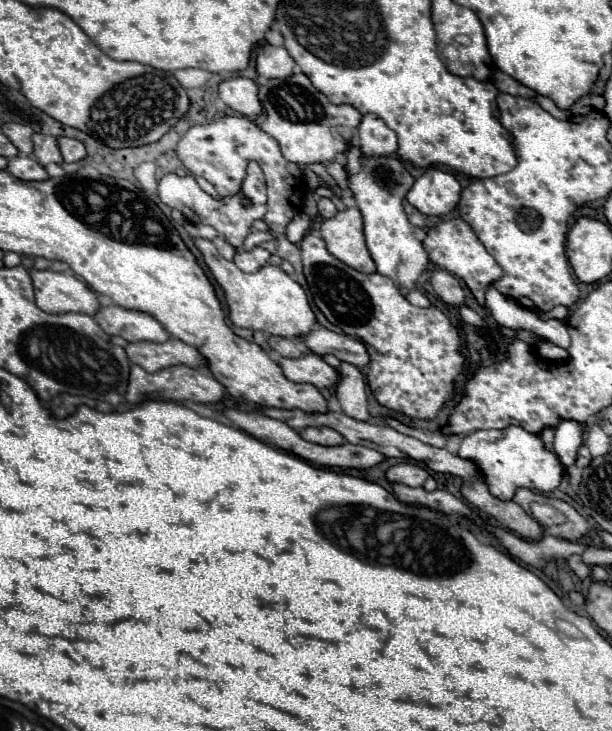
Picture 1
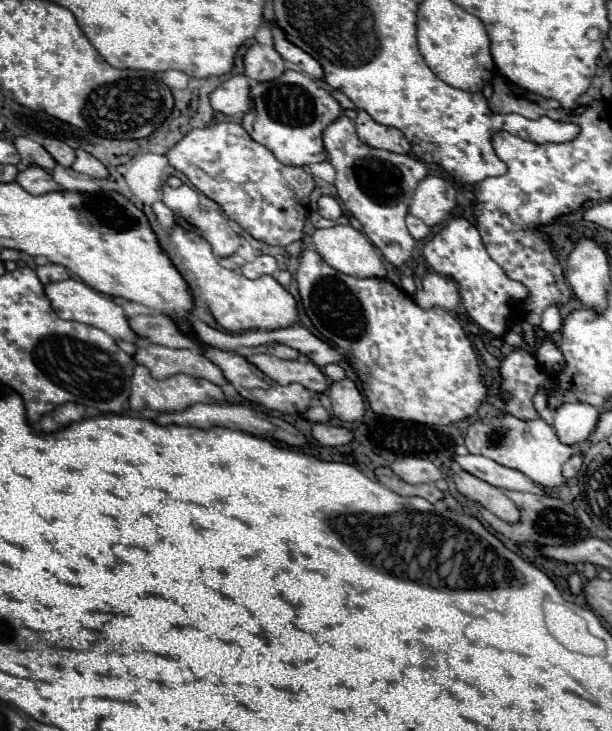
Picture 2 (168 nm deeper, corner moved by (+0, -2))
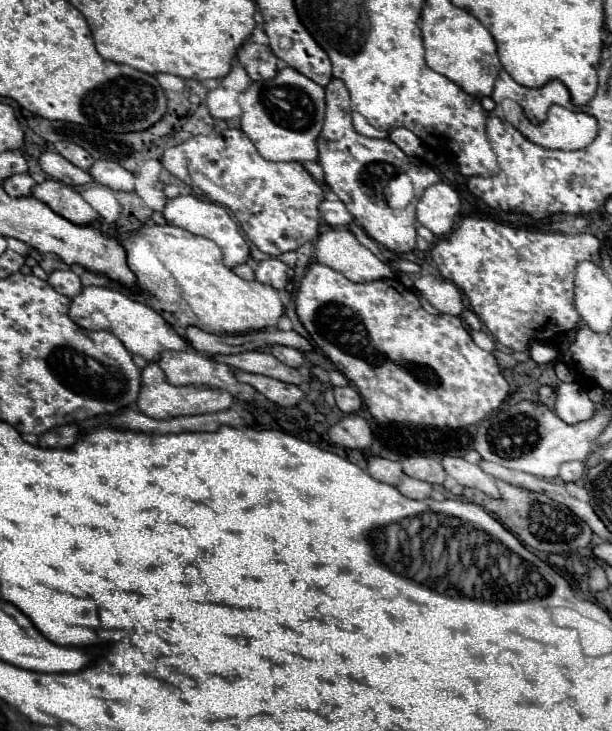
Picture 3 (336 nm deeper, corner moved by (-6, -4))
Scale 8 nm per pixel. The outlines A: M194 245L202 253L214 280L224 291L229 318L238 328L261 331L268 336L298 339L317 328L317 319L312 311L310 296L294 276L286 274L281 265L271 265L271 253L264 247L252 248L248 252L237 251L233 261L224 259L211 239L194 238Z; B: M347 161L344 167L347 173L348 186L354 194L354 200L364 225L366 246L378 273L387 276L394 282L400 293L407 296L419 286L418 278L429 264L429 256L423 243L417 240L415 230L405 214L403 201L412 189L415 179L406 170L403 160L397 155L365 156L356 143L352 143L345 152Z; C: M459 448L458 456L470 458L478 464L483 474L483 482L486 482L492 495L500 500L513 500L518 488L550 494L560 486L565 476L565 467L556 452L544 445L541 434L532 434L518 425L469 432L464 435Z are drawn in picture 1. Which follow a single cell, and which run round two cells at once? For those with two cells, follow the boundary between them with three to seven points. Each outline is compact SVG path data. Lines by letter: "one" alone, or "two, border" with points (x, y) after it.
A: two, border (233, 261), (246, 272), (256, 271), (269, 263)
B: one
C: one

